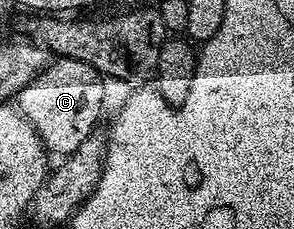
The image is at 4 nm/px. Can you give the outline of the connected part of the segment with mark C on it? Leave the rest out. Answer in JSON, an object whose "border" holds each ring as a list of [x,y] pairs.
{"border":[[[70,57],[55,62],[34,80],[26,82],[18,90],[16,101],[47,150],[51,154],[69,155],[80,147],[80,143],[84,143],[84,139],[88,139],[90,133],[99,128],[98,116],[102,113],[106,89],[102,86],[103,74],[96,72],[88,63],[74,61]]]}

